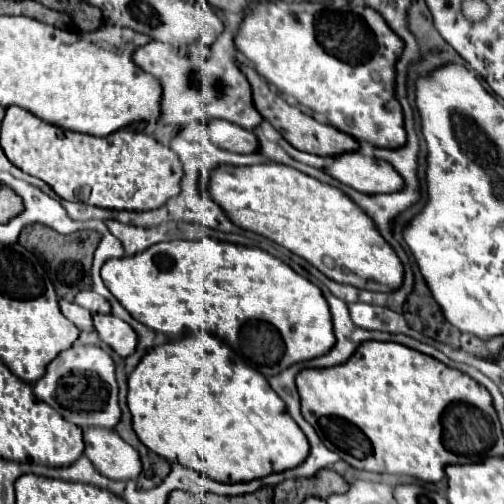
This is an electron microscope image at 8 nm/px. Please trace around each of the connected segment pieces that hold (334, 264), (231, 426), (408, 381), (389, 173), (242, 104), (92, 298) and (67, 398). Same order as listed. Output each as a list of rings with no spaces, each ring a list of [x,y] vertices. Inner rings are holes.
[[[278,162],[256,166],[220,164],[214,170],[210,170],[210,178],[206,184],[202,184],[202,190],[224,210],[230,222],[288,248],[290,252],[302,256],[322,274],[326,274],[332,280],[338,280],[340,284],[352,284],[374,292],[390,292],[396,290],[402,282],[402,262],[392,250],[392,246],[380,236],[370,218],[342,190],[330,184],[322,184],[320,180],[292,166]]]
[[[192,332],[190,336],[184,336],[180,340],[170,340],[162,346],[154,346],[150,348],[144,358],[140,360],[140,364],[134,368],[134,372],[128,376],[128,408],[132,412],[132,420],[134,420],[134,432],[138,434],[138,438],[142,440],[144,446],[148,446],[152,452],[156,452],[158,456],[166,458],[166,460],[176,460],[182,466],[194,468],[202,474],[206,474],[212,480],[218,482],[244,482],[244,480],[256,480],[262,476],[268,476],[272,472],[282,472],[286,468],[294,468],[298,464],[302,464],[308,456],[308,442],[304,432],[298,428],[298,424],[290,418],[290,414],[286,414],[286,406],[284,402],[278,398],[278,394],[274,394],[274,390],[270,388],[270,384],[266,382],[266,378],[256,372],[254,368],[250,368],[248,364],[242,362],[242,358],[238,358],[238,354],[234,354],[234,350],[230,350],[230,346],[226,346],[220,338],[208,334],[208,332]]]
[[[362,342],[346,364],[332,368],[304,368],[296,376],[296,386],[302,402],[302,416],[314,426],[322,442],[330,450],[336,450],[342,460],[358,470],[408,474],[424,482],[438,482],[448,464],[466,464],[470,458],[466,454],[454,454],[442,444],[440,414],[446,406],[452,402],[466,402],[482,412],[484,422],[498,422],[496,412],[492,410],[492,396],[484,386],[470,376],[444,366],[436,358],[424,356],[402,344]]]
[[[358,150],[332,156],[332,164],[324,172],[366,194],[386,194],[402,186],[402,176],[388,162],[364,156]]]
[[[224,30],[216,38],[210,58],[198,56],[192,46],[176,48],[164,42],[150,42],[134,50],[134,64],[158,78],[162,84],[162,110],[158,114],[158,122],[162,124],[186,126],[192,122],[222,118],[246,130],[252,130],[262,122],[262,116],[252,102],[250,84],[236,66],[236,48],[230,30]]]
[[[84,290],[84,292],[78,292],[76,294],[76,304],[80,304],[82,308],[90,310],[92,314],[100,312],[100,314],[110,314],[110,304],[100,296],[96,294],[94,290]]]
[[[74,342],[68,350],[62,350],[46,368],[44,376],[32,384],[34,394],[50,404],[58,414],[62,414],[68,422],[90,428],[114,428],[120,422],[120,406],[118,406],[118,384],[114,376],[114,360],[98,346],[86,346]]]

